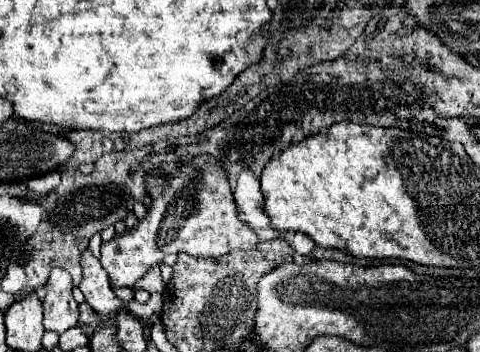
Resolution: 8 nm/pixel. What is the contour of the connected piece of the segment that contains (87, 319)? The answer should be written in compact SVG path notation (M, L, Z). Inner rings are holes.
M81 303L81 305L79 305L79 311L81 311L79 325L93 325L93 327L97 329L97 325L99 325L99 319L97 319L95 311L91 311L91 307L87 307L87 303Z

